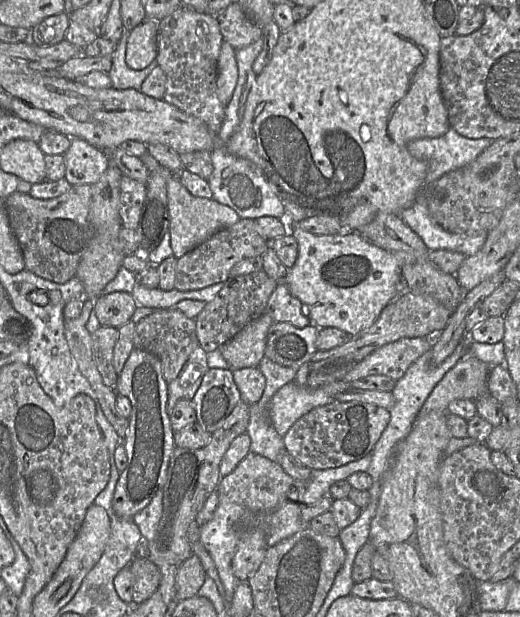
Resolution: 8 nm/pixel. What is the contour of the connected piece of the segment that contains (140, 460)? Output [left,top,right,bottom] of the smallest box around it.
[112,348,176,519]

